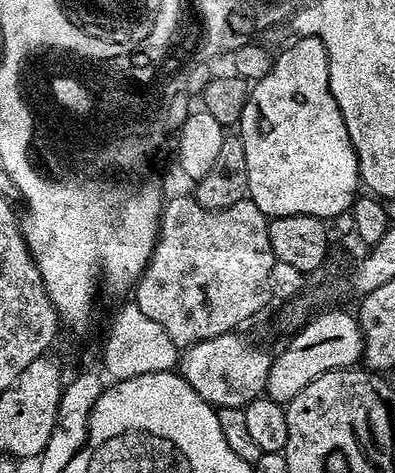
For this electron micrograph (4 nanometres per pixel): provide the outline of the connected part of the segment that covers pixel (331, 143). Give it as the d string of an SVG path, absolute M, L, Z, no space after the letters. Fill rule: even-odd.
M299 36L296 41L292 48L274 57L265 78L254 81L237 125L237 134L245 146L245 166L249 166L247 196L268 218L293 214L333 218L348 211L357 199L361 188L359 163L349 130L345 130L345 118L341 118L341 110L329 90L325 46L315 36Z

